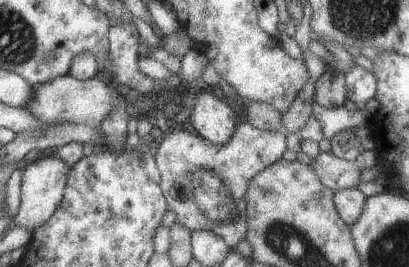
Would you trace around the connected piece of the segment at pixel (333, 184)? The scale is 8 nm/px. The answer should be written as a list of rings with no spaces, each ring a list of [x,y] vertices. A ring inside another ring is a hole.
[[[321,152],[311,160],[310,166],[324,185],[332,192],[353,188],[359,181],[359,172],[374,163],[372,154],[359,154],[355,161],[348,162],[335,157],[331,152]]]

